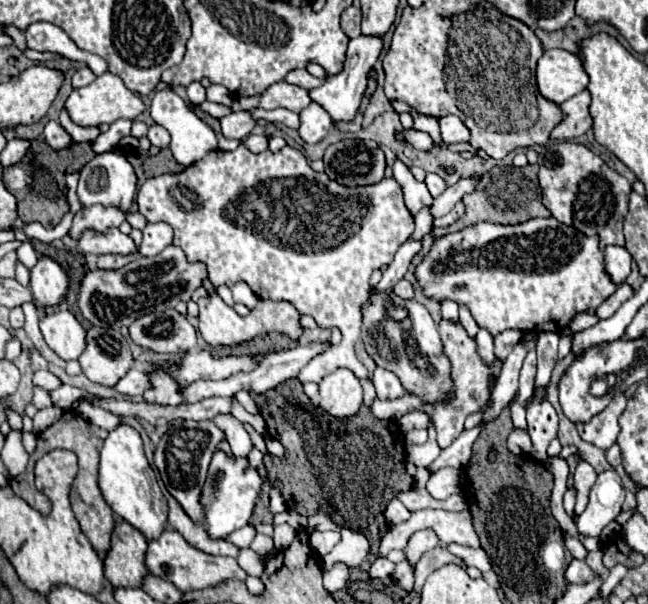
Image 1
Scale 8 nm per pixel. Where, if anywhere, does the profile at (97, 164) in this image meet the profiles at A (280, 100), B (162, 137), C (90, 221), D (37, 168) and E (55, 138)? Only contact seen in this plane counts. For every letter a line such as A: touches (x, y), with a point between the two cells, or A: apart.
A: apart
B: apart
C: touches (107, 204)
D: touches (87, 162)
E: apart

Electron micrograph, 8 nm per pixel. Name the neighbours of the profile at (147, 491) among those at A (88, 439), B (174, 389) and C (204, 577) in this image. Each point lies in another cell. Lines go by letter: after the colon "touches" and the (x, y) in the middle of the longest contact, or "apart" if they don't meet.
A: touches (97, 479)
B: apart
C: touches (159, 536)

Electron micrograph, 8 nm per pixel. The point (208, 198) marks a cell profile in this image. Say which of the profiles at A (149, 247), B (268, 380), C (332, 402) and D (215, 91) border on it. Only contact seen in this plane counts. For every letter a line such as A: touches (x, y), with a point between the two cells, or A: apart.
A: touches (169, 225)
B: touches (312, 358)
C: touches (340, 367)
D: apart

